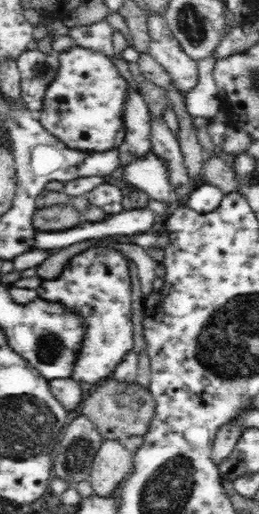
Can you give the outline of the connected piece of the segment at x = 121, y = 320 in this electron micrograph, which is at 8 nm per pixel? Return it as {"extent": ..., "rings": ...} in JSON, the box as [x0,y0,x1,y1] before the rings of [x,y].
{"extent":[37,247,133,385],"rings":[[[92,247],[68,260],[55,280],[42,280],[37,288],[39,298],[56,301],[78,308],[90,320],[90,340],[82,348],[82,364],[72,378],[95,385],[110,378],[117,365],[133,350],[132,296],[129,261],[121,250]]]}

